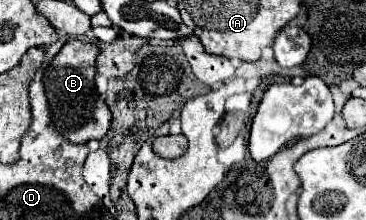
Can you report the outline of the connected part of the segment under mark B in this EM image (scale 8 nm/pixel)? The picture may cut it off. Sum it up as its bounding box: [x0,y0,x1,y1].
[43,39,111,143]

